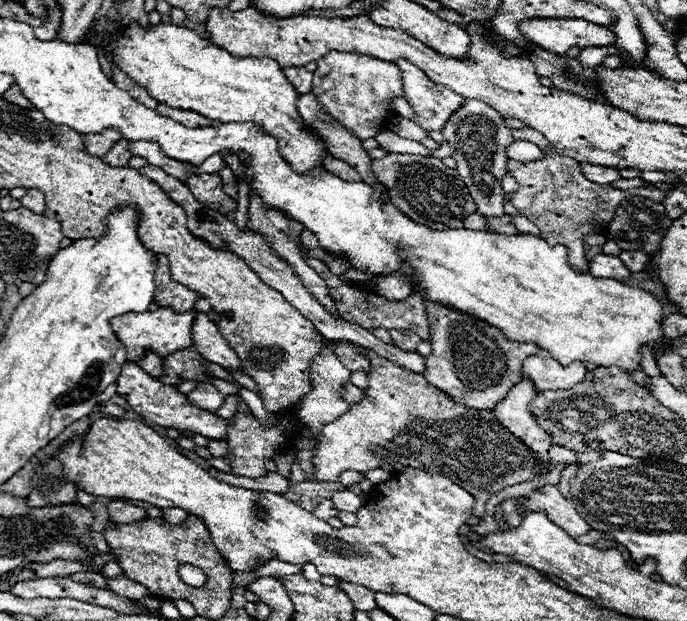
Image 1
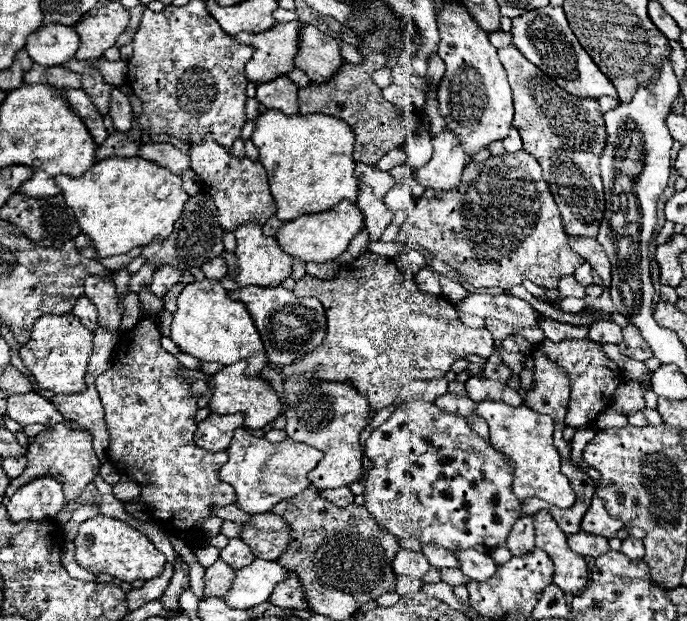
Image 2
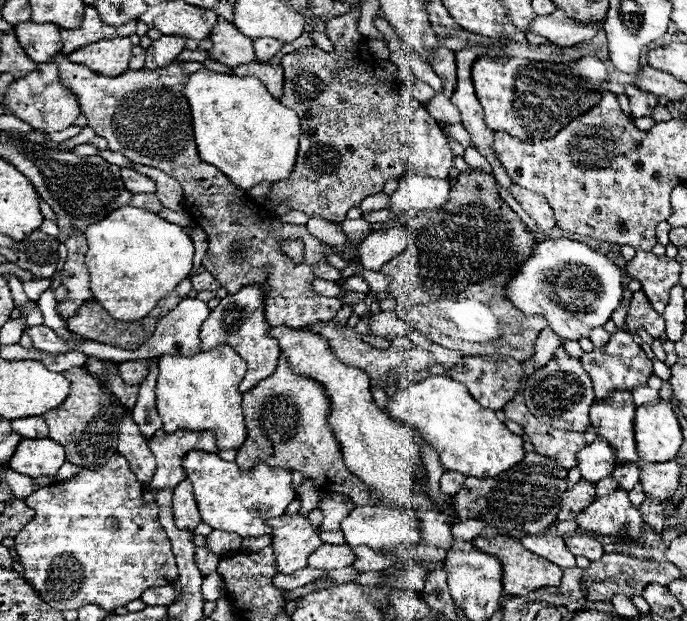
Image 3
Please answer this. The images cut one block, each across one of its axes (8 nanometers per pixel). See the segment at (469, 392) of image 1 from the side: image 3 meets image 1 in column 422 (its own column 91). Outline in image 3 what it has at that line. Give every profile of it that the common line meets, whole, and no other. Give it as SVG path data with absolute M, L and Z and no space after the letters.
M74 236L66 240L68 258L62 268L62 284L68 288L68 296L64 302L56 304L56 312L60 318L72 318L84 302L92 300L90 282L88 282L88 270L84 266L84 256L88 250L84 236Z

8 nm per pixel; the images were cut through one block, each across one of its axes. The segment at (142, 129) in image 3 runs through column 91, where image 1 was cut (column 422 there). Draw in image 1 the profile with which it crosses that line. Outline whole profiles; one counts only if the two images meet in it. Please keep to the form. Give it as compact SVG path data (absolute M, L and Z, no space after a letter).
M398 60L404 80L404 98L416 110L416 124L424 130L442 130L448 118L462 108L464 98L436 82L432 82L424 70L410 64L408 60Z

